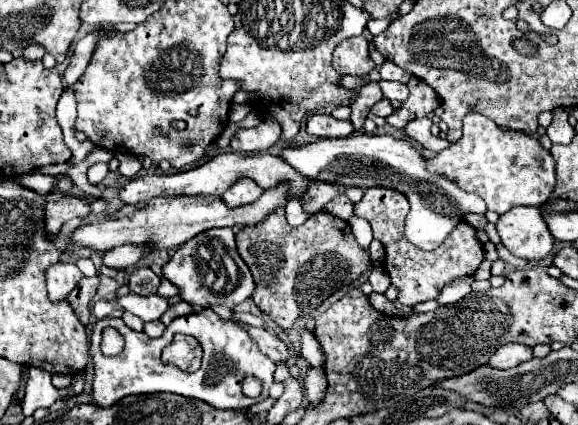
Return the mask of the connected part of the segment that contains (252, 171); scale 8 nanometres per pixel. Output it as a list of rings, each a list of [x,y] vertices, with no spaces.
[[[218,153],[216,157],[212,157],[208,163],[184,171],[184,173],[176,173],[176,175],[144,175],[144,177],[136,177],[128,183],[124,183],[120,187],[120,199],[124,203],[140,203],[140,201],[148,201],[152,197],[176,197],[176,195],[216,195],[220,197],[232,183],[236,183],[238,179],[254,179],[262,189],[274,189],[280,183],[288,185],[288,199],[300,199],[306,189],[310,187],[312,181],[308,181],[304,175],[300,175],[298,171],[292,171],[292,167],[288,167],[288,163],[284,163],[284,159],[276,157],[276,155],[268,155],[268,153],[258,153],[258,155],[240,155],[240,153]]]

